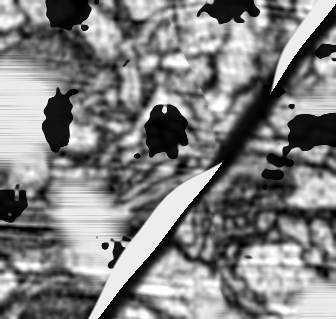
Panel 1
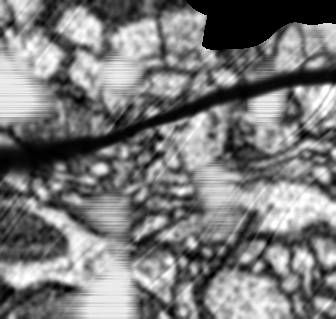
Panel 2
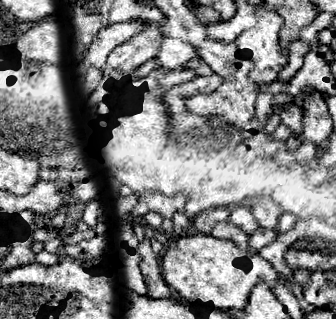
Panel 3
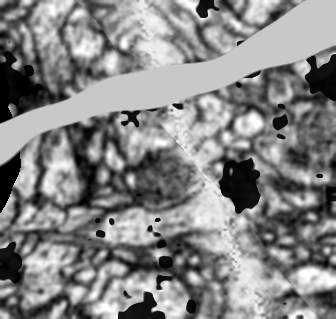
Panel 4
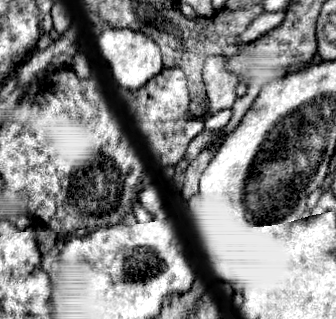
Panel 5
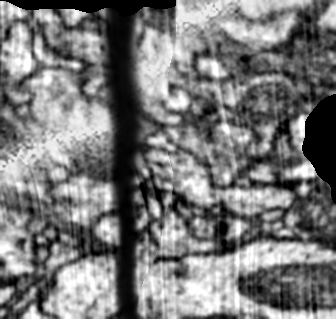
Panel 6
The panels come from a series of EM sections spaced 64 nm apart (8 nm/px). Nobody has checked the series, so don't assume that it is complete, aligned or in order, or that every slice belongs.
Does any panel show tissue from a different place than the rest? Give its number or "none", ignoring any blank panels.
5

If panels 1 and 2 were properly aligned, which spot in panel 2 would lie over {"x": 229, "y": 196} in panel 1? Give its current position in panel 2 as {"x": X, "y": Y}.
{"x": 207, "y": 227}

